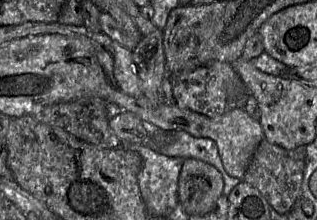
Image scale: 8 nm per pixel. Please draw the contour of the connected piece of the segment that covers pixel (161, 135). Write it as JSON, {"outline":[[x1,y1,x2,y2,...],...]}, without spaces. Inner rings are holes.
{"outline":[[149,128,149,135,144,144,162,155,182,159,194,158,214,166,223,177,223,194,226,197,241,182,226,172,217,144,210,138,194,137,182,130]]}

